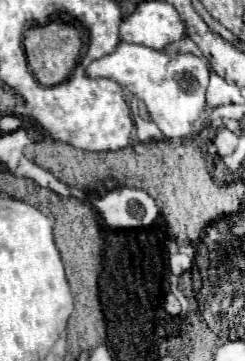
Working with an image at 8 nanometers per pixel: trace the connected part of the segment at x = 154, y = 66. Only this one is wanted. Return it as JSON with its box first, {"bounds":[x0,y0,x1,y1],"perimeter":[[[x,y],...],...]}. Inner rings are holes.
{"bounds":[86,42,210,140],"perimeter":[[[120,42],[116,52],[94,60],[86,68],[86,74],[96,78],[110,78],[128,88],[138,100],[146,104],[152,120],[170,140],[188,136],[192,132],[194,120],[206,110],[206,88],[210,72],[206,64],[194,54],[178,54],[166,58],[166,54],[160,50]]]}

